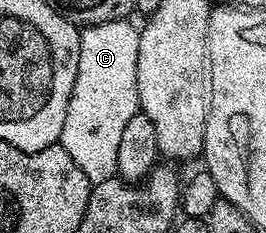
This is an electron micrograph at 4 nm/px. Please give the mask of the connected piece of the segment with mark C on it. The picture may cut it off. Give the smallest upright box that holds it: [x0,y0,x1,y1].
[59,20,140,184]

